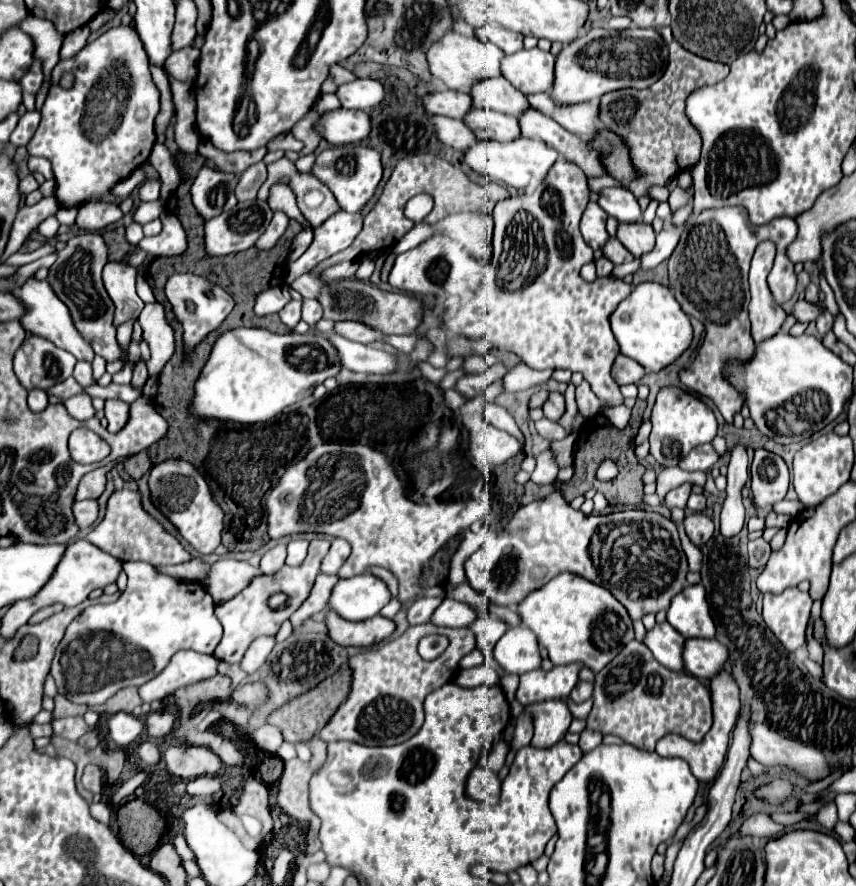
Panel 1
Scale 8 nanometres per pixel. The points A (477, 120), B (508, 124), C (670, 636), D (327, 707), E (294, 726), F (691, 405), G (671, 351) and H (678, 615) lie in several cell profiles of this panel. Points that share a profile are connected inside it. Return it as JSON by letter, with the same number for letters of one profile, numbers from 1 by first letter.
{"A":1,"B":1,"C":2,"D":3,"E":3,"F":4,"G":5,"H":6}

